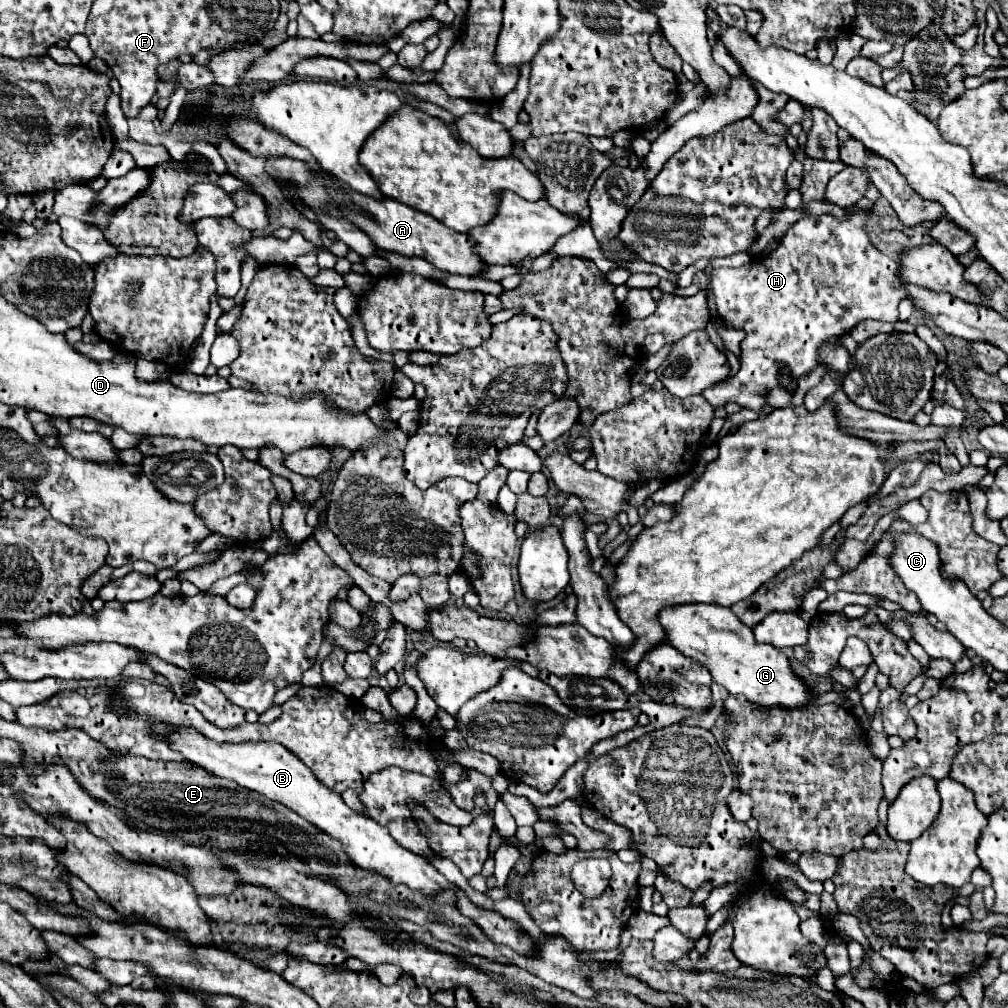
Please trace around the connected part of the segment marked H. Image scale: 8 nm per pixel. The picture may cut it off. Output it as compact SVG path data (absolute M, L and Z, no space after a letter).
M871 210L845 212L845 220L805 214L785 232L775 250L739 268L713 268L711 290L721 322L745 332L739 372L703 390L703 398L713 408L737 402L761 412L769 390L779 386L779 370L789 368L797 382L819 366L823 342L849 334L865 318L899 320L897 304L905 298L899 264L871 246L867 232Z

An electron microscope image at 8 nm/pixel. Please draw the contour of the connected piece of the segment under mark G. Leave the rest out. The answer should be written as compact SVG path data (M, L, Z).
M717 604L667 606L657 618L665 630L665 640L683 656L703 664L711 672L711 678L727 688L729 694L743 694L759 706L801 708L809 702L811 694L791 672L787 656L773 646L757 644L753 630L747 628L731 608Z

